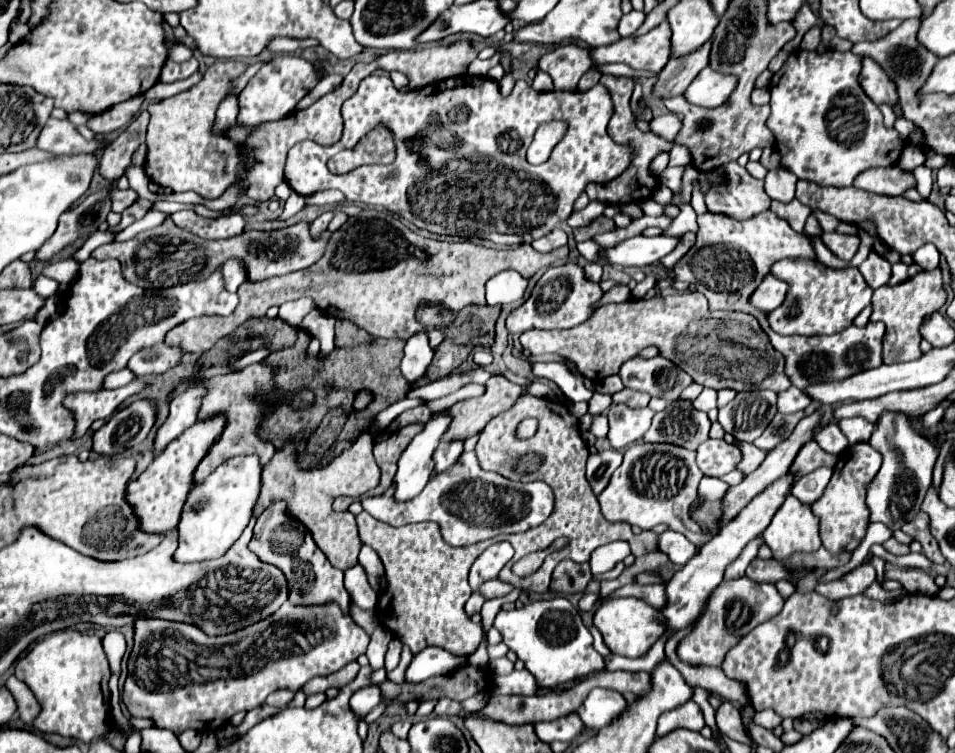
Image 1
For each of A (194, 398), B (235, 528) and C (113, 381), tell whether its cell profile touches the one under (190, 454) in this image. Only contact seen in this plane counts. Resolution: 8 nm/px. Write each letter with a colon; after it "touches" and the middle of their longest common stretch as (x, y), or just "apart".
A: touches (175, 439)
B: touches (182, 509)
C: apart

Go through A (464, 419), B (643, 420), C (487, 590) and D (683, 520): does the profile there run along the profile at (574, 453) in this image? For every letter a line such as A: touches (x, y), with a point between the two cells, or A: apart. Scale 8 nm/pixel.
A: touches (502, 412)
B: apart
C: touches (505, 581)
D: touches (609, 519)

